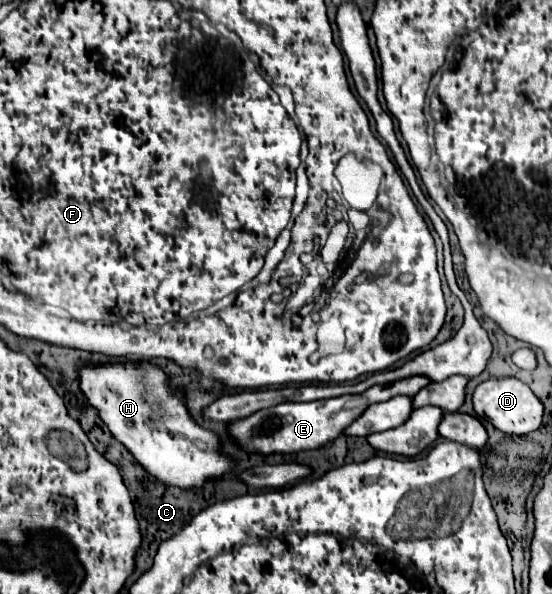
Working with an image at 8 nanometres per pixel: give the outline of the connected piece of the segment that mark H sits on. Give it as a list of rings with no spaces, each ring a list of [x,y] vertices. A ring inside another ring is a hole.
[[[105,364],[105,366],[85,366],[79,370],[81,390],[87,396],[87,402],[99,410],[101,420],[109,426],[115,440],[119,440],[155,478],[165,484],[179,488],[203,486],[207,480],[219,478],[229,472],[235,464],[231,458],[219,454],[219,440],[213,432],[197,426],[185,408],[185,402],[173,396],[167,386],[167,374],[153,364]]]

